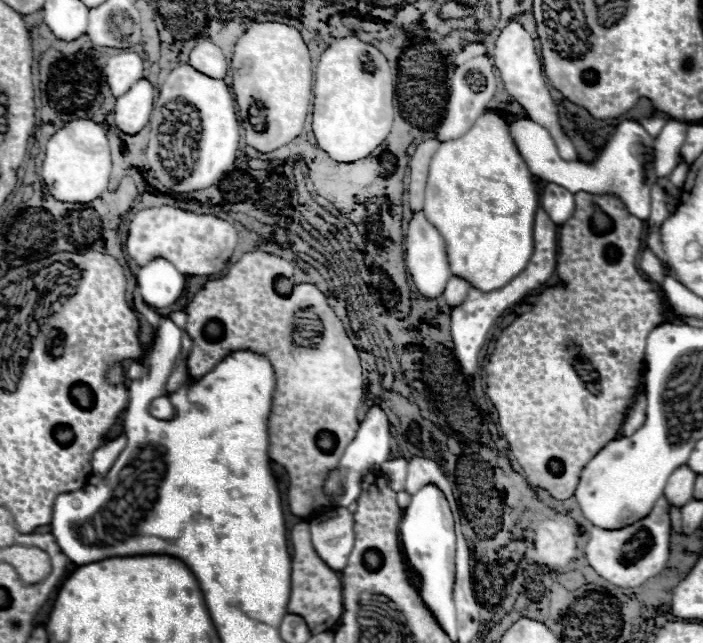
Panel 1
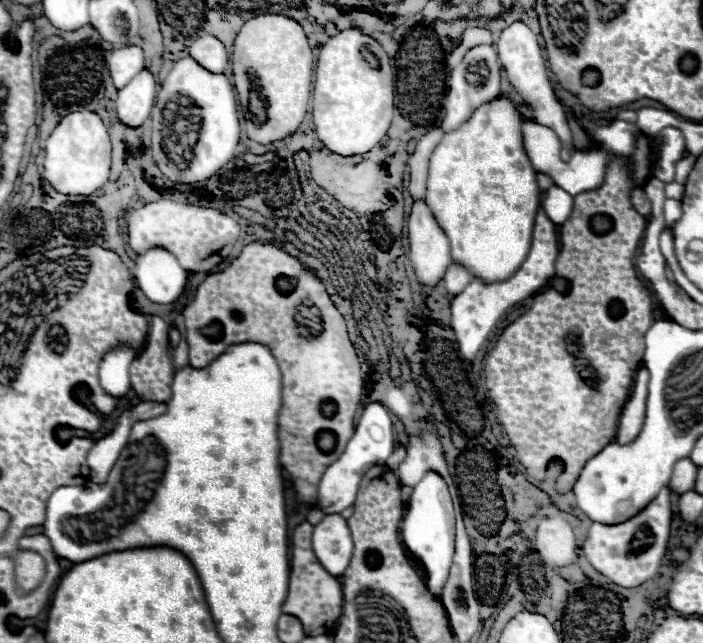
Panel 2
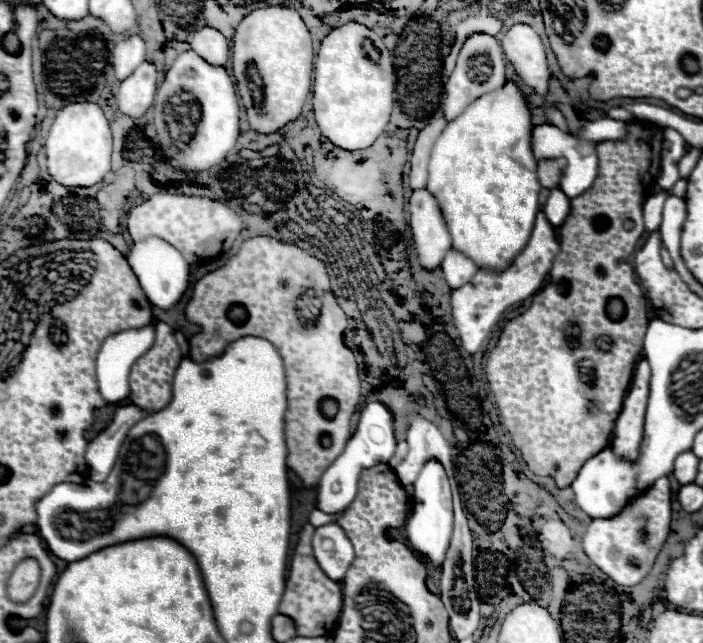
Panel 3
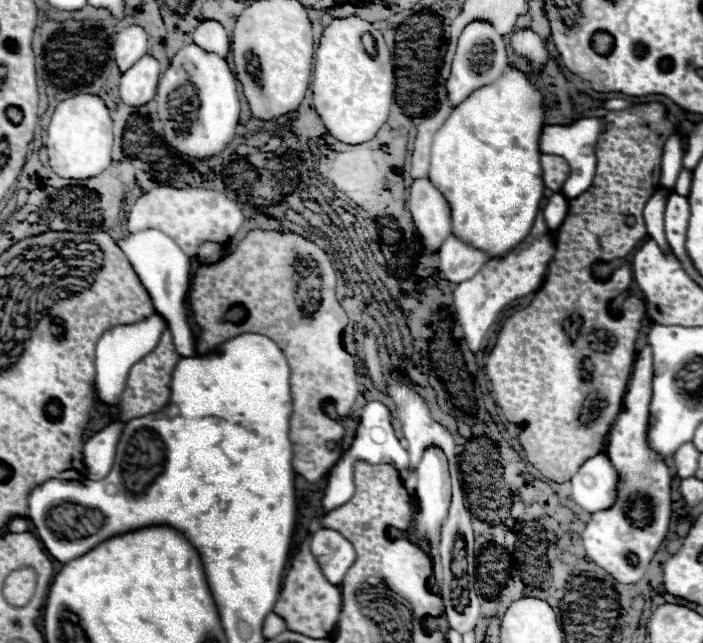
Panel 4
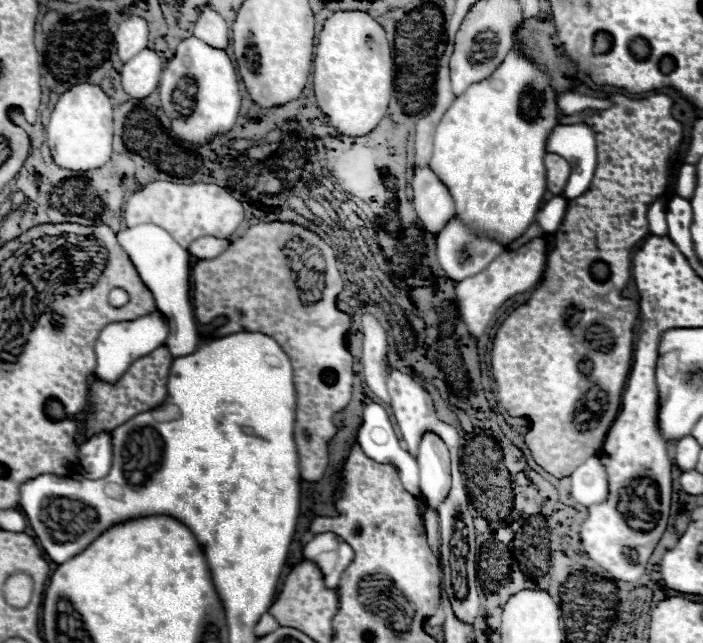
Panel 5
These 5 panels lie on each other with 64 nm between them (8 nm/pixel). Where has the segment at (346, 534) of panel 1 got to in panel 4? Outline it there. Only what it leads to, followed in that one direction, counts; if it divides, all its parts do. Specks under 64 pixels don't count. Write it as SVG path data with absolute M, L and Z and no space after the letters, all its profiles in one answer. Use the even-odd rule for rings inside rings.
M330 528L318 530L310 540L310 548L320 568L326 570L330 584L340 584L356 558L352 544L340 532Z

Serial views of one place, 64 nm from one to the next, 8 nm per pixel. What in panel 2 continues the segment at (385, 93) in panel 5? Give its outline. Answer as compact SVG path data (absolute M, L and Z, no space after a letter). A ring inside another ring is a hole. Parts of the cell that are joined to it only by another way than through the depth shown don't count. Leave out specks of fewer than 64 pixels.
M348 28L332 36L320 50L316 60L314 82L314 126L318 138L336 154L354 156L372 150L388 132L394 108L396 74L384 48L358 28ZM362 50L370 50L378 64L370 64Z

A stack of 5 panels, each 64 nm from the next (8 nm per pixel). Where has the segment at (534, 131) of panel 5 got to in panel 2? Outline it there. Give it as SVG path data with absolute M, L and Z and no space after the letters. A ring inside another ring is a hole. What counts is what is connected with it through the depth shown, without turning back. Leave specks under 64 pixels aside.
M508 96L492 98L488 104L476 108L456 132L444 134L430 156L426 190L428 206L450 240L452 260L462 262L474 276L480 276L486 282L506 280L520 268L530 250L534 218L540 208L540 188L536 170L524 150L522 122L524 118L518 106Z

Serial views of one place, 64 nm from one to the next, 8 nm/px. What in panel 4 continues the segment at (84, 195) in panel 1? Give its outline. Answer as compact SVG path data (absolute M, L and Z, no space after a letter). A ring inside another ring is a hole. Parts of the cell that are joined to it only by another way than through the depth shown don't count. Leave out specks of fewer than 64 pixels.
M80 92L60 102L48 126L46 148L52 170L64 178L90 178L108 168L112 162L112 118L104 100L100 96Z

